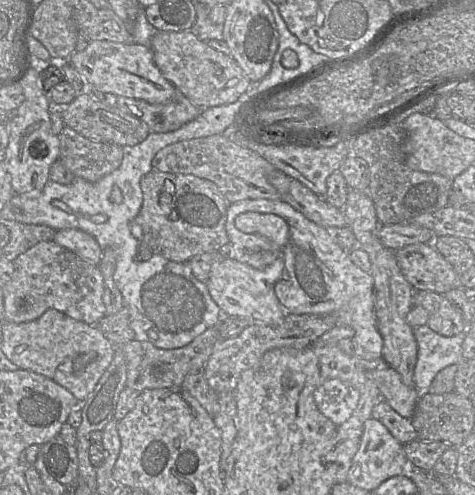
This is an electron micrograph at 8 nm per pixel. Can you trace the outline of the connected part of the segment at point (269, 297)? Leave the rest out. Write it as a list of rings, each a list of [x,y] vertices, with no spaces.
[[[227,254],[212,266],[209,278],[205,283],[224,318],[241,318],[254,324],[279,325],[287,315],[287,311],[280,304],[274,287],[283,274],[284,263],[279,257],[265,269],[255,269]]]

